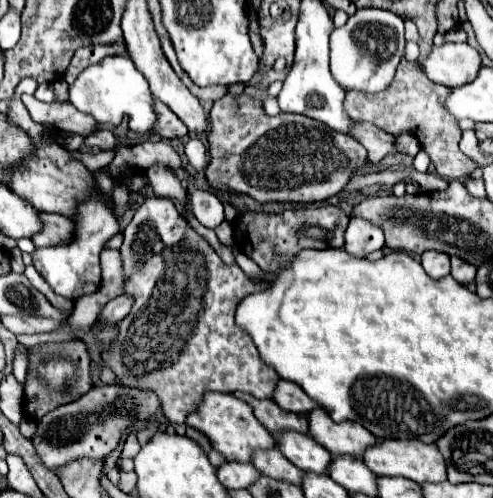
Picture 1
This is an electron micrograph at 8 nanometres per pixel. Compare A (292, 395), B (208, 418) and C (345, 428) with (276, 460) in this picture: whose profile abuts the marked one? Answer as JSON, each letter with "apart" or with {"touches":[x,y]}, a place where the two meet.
{"A":"apart","B":{"touches":[261,450]},"C":"apart"}

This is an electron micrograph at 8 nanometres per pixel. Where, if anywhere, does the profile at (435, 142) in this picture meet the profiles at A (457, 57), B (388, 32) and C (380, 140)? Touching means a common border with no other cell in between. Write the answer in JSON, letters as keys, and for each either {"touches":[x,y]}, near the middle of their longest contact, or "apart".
{"A":{"touches":[434,81]},"B":{"touches":[383,89]},"C":{"touches":[374,125]}}

